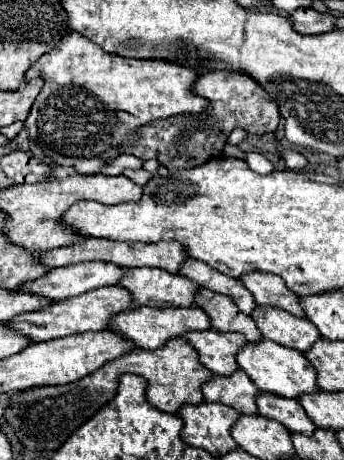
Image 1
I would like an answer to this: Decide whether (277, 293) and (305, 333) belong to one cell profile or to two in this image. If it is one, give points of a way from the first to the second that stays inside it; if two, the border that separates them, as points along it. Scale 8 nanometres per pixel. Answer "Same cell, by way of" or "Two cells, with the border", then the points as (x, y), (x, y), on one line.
Two cells, with the border (258, 306), (278, 307), (279, 309), (284, 309), (285, 311), (288, 311), (289, 313), (291, 313), (291, 315), (294, 315), (295, 317), (306, 318)

